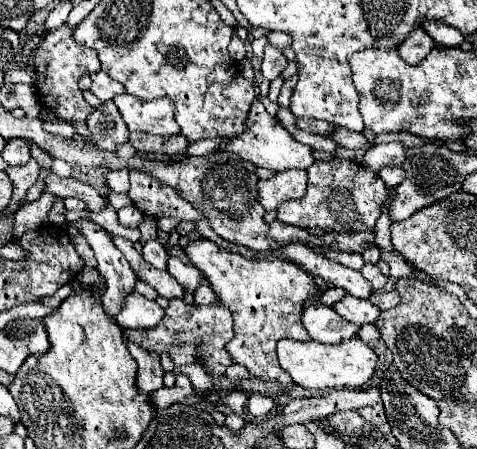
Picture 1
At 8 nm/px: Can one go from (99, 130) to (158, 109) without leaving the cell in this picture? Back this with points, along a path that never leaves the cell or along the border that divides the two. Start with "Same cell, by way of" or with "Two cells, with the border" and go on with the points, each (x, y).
Two cells, with the border (113, 99), (129, 131), (131, 131)

